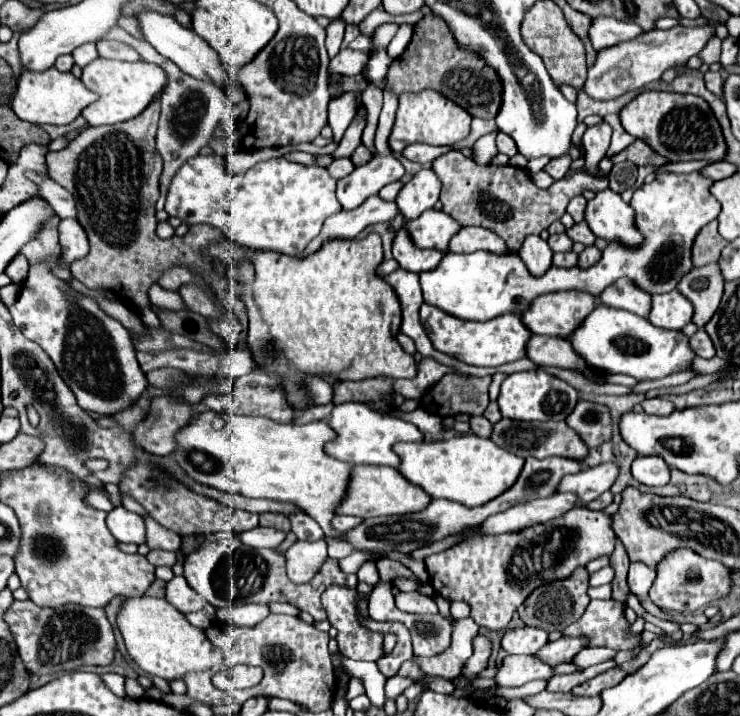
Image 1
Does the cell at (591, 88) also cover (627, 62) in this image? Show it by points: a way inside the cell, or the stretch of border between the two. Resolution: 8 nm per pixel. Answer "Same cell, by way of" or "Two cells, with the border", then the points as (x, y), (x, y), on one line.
Same cell, by way of (606, 79)

